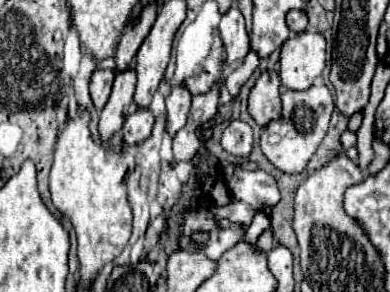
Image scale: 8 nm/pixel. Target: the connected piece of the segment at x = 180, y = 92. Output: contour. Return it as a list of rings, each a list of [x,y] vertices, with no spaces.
[[[176,87],[172,95],[166,99],[166,131],[170,137],[174,137],[186,123],[188,107],[190,107],[190,93],[186,87]]]

